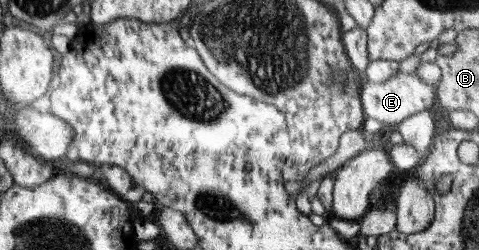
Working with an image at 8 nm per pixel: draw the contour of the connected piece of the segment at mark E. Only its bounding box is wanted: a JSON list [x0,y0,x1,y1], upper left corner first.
[360,72,435,124]

